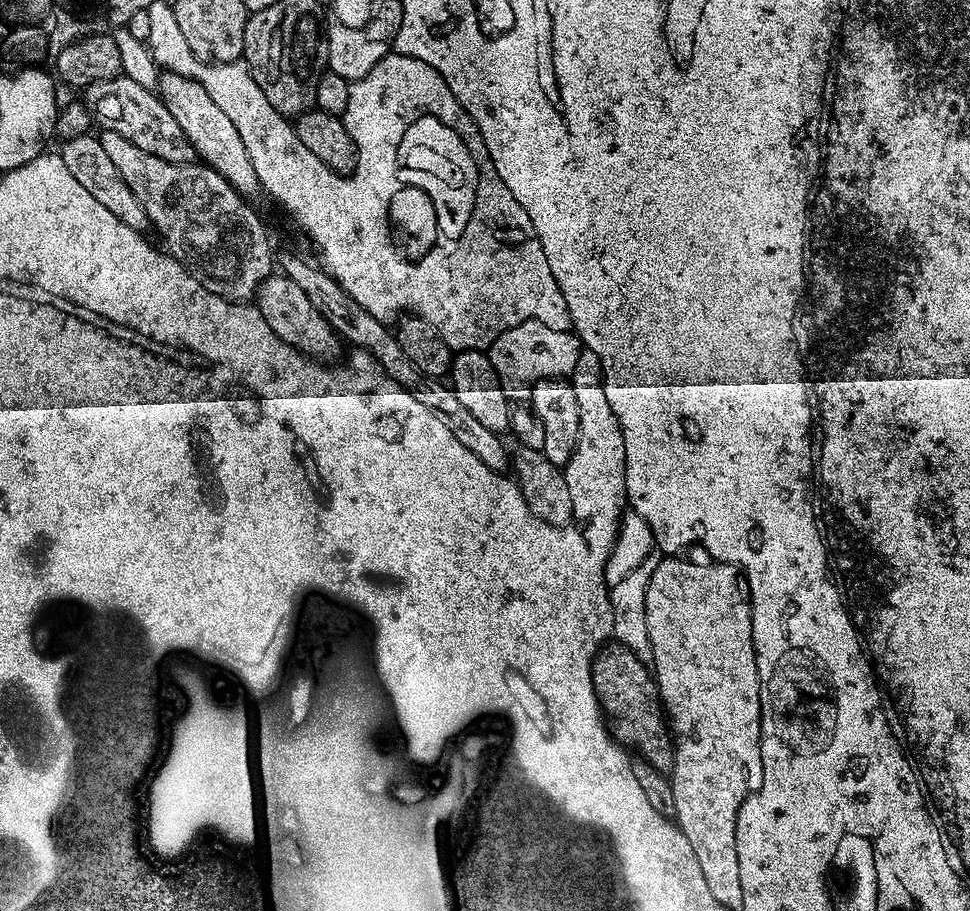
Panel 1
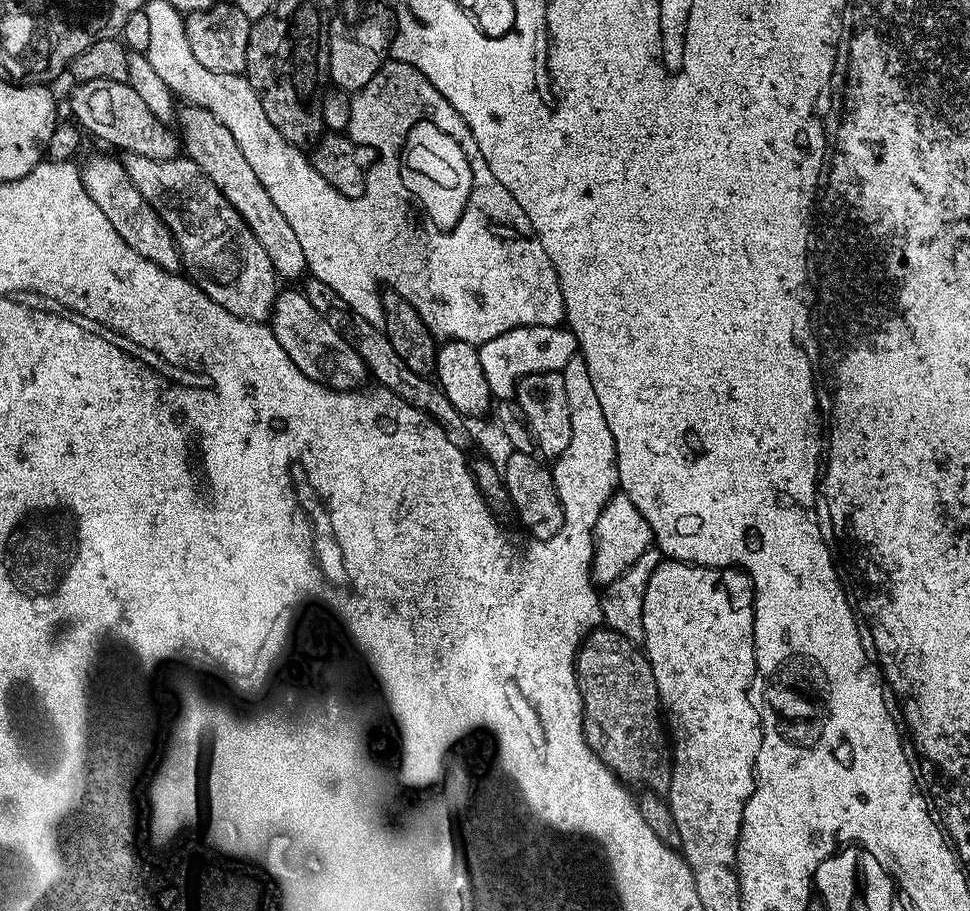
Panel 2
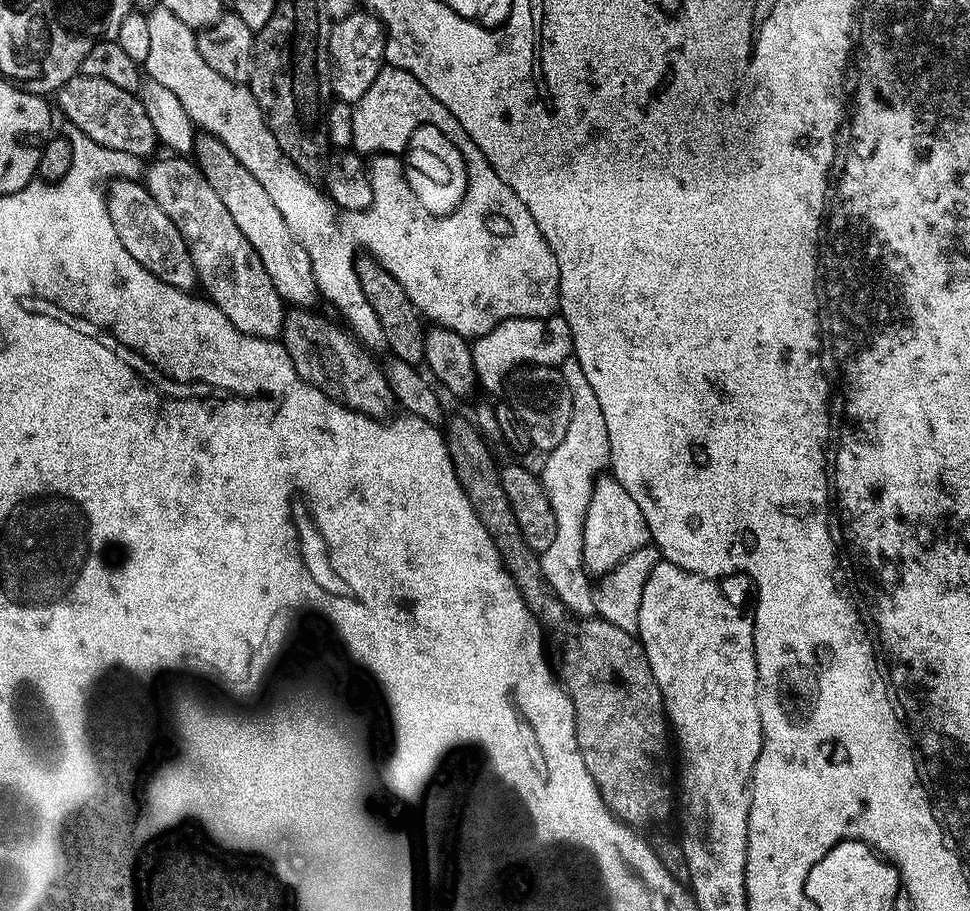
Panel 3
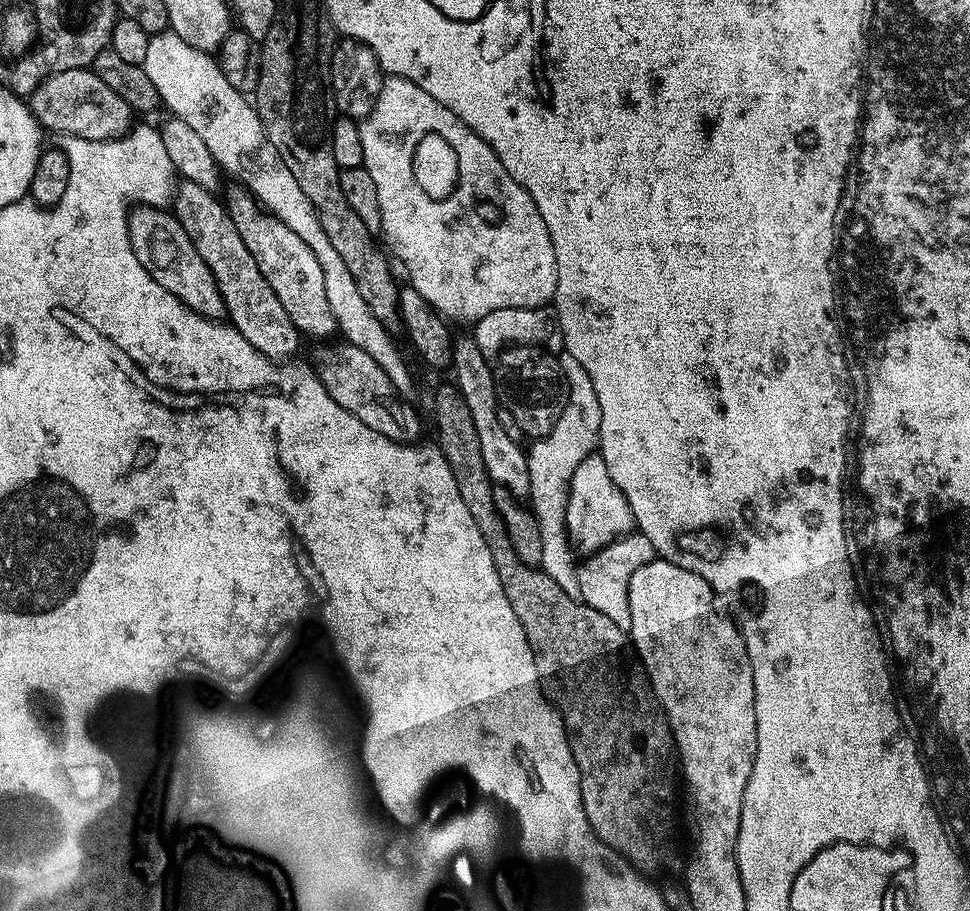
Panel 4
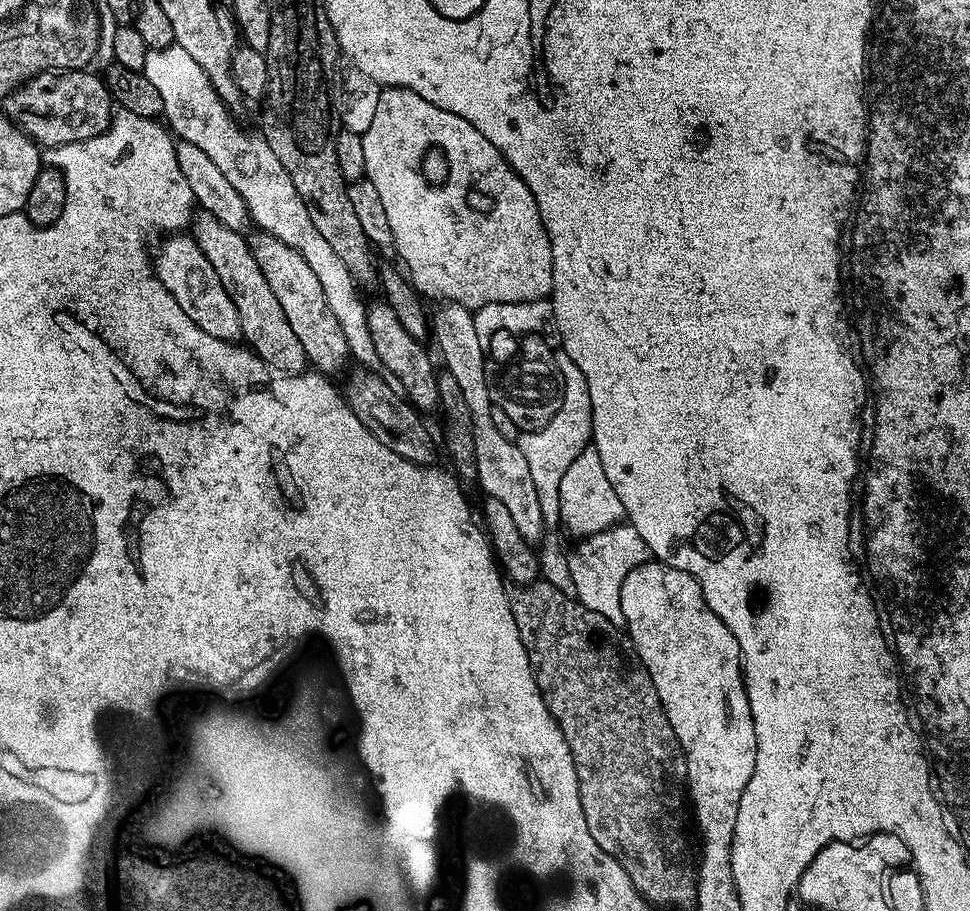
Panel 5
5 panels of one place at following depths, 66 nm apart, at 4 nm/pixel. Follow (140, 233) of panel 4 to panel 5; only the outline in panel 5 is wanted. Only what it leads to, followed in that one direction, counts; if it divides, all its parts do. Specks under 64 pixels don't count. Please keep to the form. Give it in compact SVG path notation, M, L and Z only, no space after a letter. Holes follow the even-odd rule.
M168 234L159 241L160 249L154 252L154 271L156 276L166 286L166 290L186 310L186 318L194 322L210 338L218 338L229 342L241 339L242 322L230 294L226 294L226 286L222 286L222 278L214 266L210 266L210 258L202 254L195 239L188 234Z

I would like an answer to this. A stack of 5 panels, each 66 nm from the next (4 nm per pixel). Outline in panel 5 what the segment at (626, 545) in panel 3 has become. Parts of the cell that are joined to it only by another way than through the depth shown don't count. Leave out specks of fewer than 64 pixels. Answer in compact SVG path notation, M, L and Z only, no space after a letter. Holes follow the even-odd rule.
M595 446L584 448L562 476L562 482L559 483L559 514L561 527L575 538L593 536L625 519L625 506L611 485L610 478L606 477L606 470Z

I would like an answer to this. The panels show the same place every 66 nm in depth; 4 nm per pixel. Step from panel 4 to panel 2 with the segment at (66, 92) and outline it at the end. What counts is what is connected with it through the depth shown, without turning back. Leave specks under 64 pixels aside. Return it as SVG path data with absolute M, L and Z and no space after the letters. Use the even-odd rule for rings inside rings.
M91 80L85 84L77 83L76 89L72 92L72 112L75 123L85 133L97 136L116 148L121 148L121 153L133 152L142 158L154 158L155 160L175 160L181 155L182 141L175 131L172 132L165 121L154 116L153 111L142 102L142 97L126 82L114 82L113 80Z

